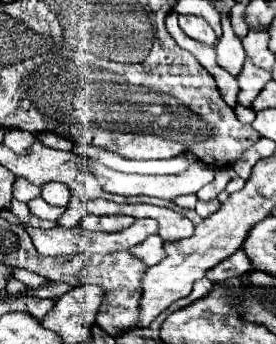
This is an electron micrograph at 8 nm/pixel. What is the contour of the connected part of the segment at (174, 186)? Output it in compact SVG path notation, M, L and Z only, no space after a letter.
M90 161L92 173L98 179L98 183L102 185L102 189L108 189L110 193L118 193L118 195L148 195L148 197L160 197L160 199L176 199L180 195L192 195L198 193L204 185L208 185L210 181L214 181L214 169L208 167L202 161L196 161L186 173L180 175L128 175L128 173L120 173L108 167L98 167L94 161Z

